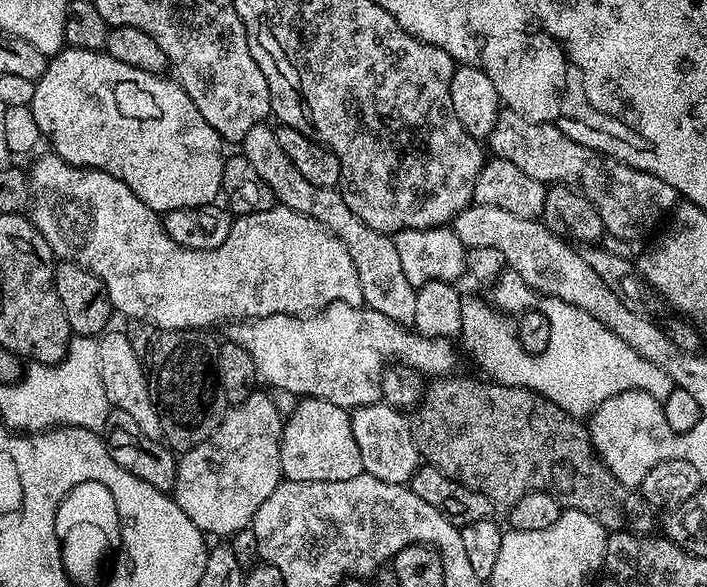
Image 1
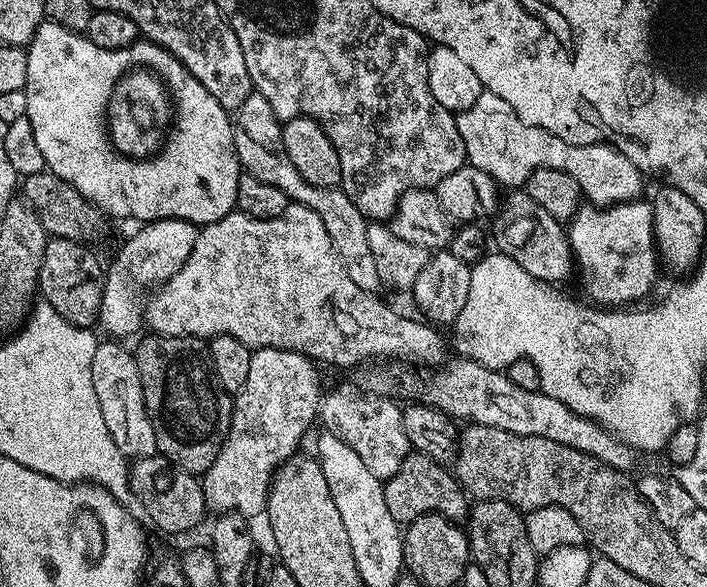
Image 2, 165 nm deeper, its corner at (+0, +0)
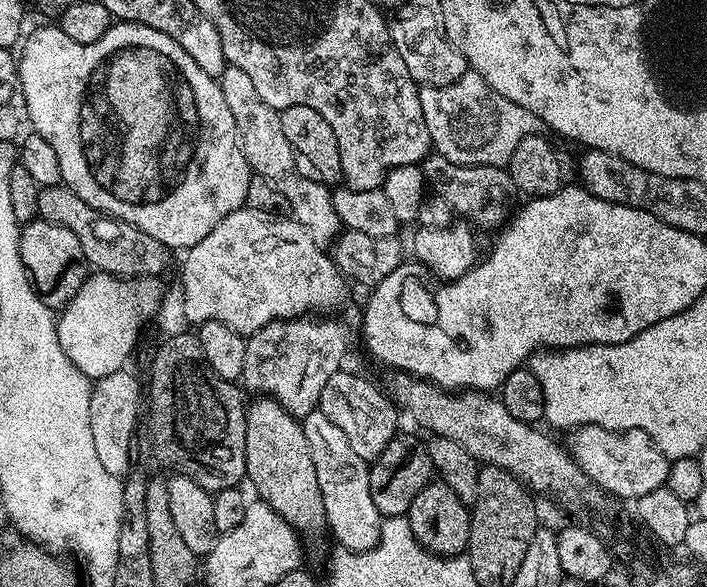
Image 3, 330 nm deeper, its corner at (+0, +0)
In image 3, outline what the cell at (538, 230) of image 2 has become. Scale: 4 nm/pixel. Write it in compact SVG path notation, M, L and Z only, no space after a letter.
M429 154L422 161L425 185L435 195L446 198L450 202L453 213L461 221L480 228L499 229L509 219L508 195L513 195L512 179L504 168L494 166L466 166L455 164L445 158Z

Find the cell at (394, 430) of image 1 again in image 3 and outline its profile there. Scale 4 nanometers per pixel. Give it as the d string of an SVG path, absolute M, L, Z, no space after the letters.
M341 370L333 374L330 382L326 382L318 410L326 414L326 418L330 418L334 426L342 429L342 434L346 434L346 439L358 458L371 462L378 458L378 454L382 454L382 450L386 450L388 443L398 434L398 408L389 397L388 400L366 377Z

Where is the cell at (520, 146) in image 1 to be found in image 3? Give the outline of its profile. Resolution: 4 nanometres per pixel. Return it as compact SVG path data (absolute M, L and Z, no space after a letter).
M471 70L464 72L458 82L450 82L450 86L423 85L420 88L422 102L422 118L426 118L426 130L430 130L430 138L435 155L445 156L455 164L466 166L494 166L504 168L522 138L534 136L545 131L544 123L530 110L518 106L518 102L510 102L510 98L502 98L502 94L495 92L486 82L486 78Z

